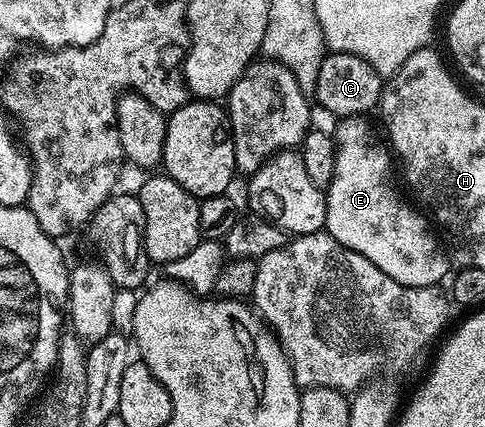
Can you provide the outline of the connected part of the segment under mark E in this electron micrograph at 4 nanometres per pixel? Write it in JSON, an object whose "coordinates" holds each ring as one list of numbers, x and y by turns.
{"coordinates":[[351,115,348,119,339,119,333,127,337,165,333,181,325,189,325,230,341,245,353,249,353,253,361,253,361,257,373,261,381,273,389,273,389,277,401,285,433,287,442,284,442,279,448,278,448,256,441,250,440,240,429,230,428,220,410,202,403,203,402,197,391,188,392,156,382,142,375,143,367,121]]}

